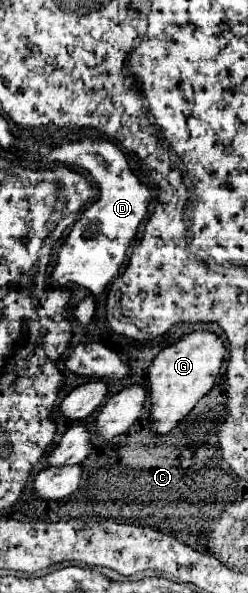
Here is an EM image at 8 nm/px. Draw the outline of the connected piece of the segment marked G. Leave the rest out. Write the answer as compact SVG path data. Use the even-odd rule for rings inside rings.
M197 329L185 333L179 341L161 349L149 367L149 393L151 393L151 419L153 433L169 433L193 407L211 391L225 361L225 343L221 335L211 329Z

